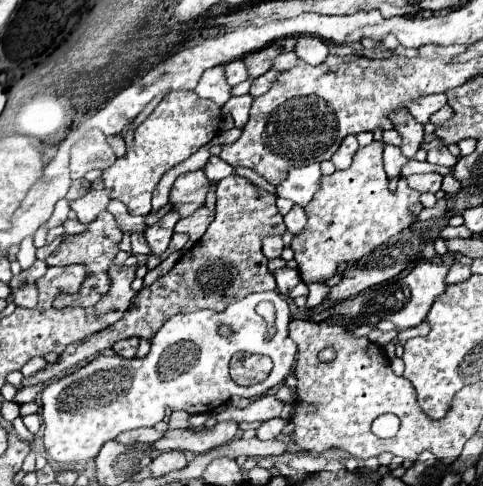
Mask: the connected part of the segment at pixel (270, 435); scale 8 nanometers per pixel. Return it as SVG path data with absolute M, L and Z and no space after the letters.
M270 419L270 421L262 423L262 425L256 429L256 437L258 437L258 439L274 439L274 437L280 435L280 431L282 431L282 427L284 427L286 423L288 423L288 421L284 421L284 419Z

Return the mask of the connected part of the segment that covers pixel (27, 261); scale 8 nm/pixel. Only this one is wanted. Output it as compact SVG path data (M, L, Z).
M26 237L26 239L20 243L20 251L18 251L16 259L18 259L18 263L20 263L22 267L28 267L28 265L32 265L32 263L36 261L36 247L34 247L34 243L32 243L32 237Z

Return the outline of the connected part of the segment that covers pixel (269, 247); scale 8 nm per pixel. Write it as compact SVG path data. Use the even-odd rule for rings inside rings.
M266 237L262 241L262 251L268 259L274 259L274 257L280 257L284 249L284 243L282 243L282 237Z

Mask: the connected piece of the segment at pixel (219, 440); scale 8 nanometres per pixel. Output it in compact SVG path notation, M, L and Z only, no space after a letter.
M224 421L224 423L216 423L210 429L168 429L164 433L162 439L158 439L156 443L152 443L152 451L172 451L172 449L180 449L180 451L190 451L190 453L206 453L214 447L220 447L228 441L232 441L236 437L238 425L236 421Z

